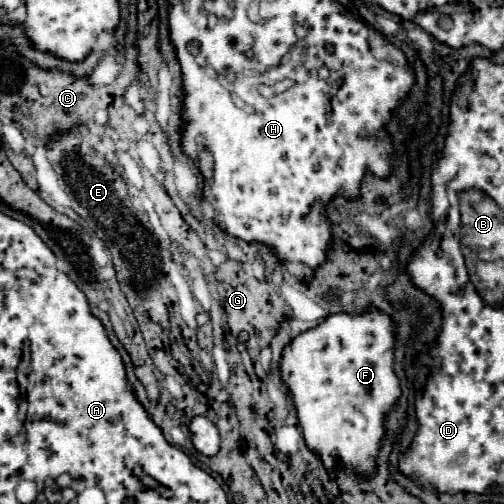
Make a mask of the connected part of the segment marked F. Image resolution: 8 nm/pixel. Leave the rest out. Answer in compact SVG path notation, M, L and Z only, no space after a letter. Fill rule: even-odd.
M376 307L362 313L328 315L316 327L296 335L284 349L280 359L280 375L286 383L296 407L306 445L316 453L324 469L336 477L340 469L352 469L360 481L370 481L376 473L376 457L386 433L386 415L396 407L402 395L400 379L394 373L396 323L390 315Z

